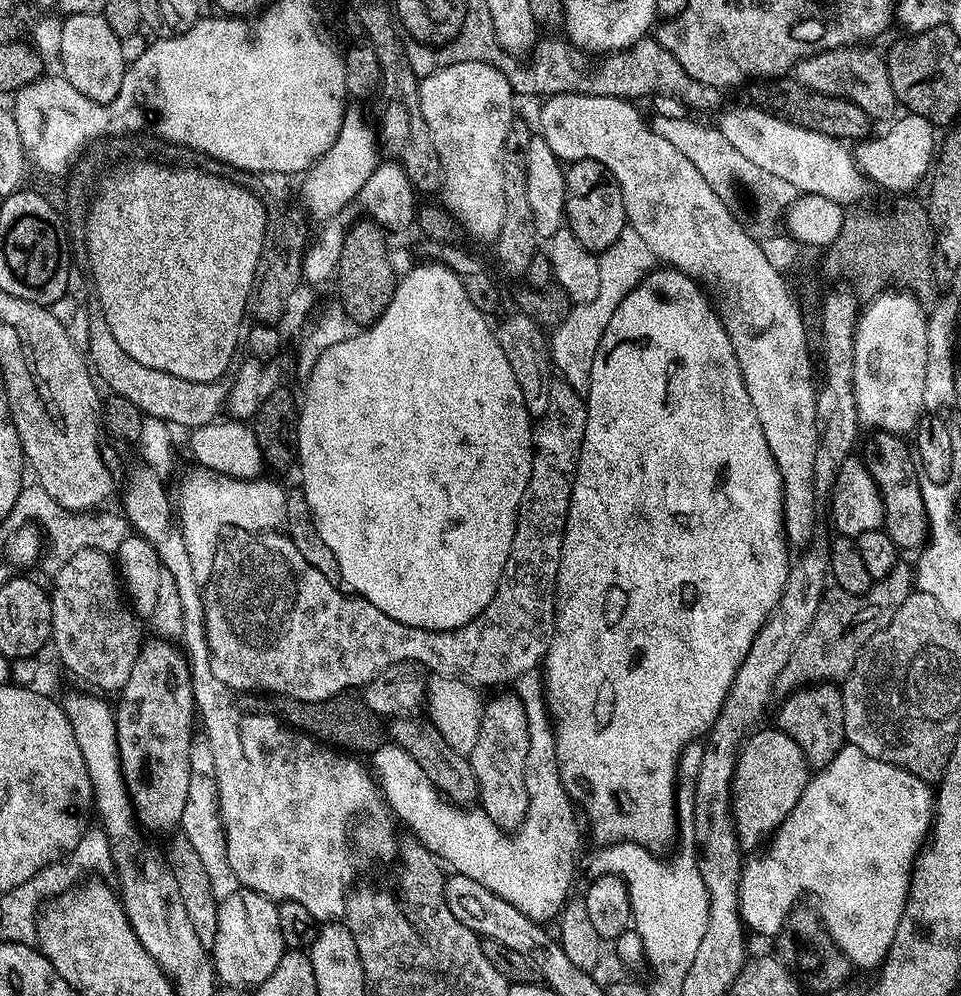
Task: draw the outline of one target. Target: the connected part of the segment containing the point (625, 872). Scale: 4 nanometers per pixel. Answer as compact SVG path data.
M612 842L592 860L593 873L612 873L624 880L629 892L629 902L632 907L631 923L644 940L644 955L646 960L656 960L656 964L691 964L698 951L700 937L706 933L708 918L708 892L700 873L698 852L695 847L684 848L672 864L659 860L645 845L639 844L633 848L630 842Z

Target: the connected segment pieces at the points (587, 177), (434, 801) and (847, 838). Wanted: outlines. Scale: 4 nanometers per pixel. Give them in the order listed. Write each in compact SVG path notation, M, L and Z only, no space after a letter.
M574 160L567 165L566 206L564 215L567 227L591 252L602 254L620 237L626 227L623 194L618 182L610 173L593 160Z
M535 671L528 672L515 681L514 688L520 691L523 719L528 719L524 757L528 813L520 827L515 829L513 840L505 829L492 823L483 810L468 812L472 810L436 795L420 768L404 752L397 752L395 748L380 752L377 761L383 775L379 780L388 807L405 825L410 824L420 834L430 851L449 860L459 875L482 882L482 886L522 910L522 914L531 920L549 922L560 916L570 899L568 891L576 872L580 828L572 809L573 797L568 795L560 780L560 768L556 764L556 733L541 677Z
M845 743L844 749L834 758L834 762L830 762L824 768L819 769L809 779L806 790L802 794L802 798L798 798L798 802L794 806L794 810L776 829L771 837L768 849L761 856L756 856L752 861L745 863L740 870L739 889L739 908L740 917L743 923L749 929L751 927L756 932L761 932L764 936L781 935L782 929L785 927L788 919L788 913L792 911L796 900L803 892L809 892L810 895L816 896L816 900L820 903L819 911L822 913L822 923L832 941L835 942L853 965L856 964L860 968L872 968L884 963L890 946L894 942L894 930L898 930L898 922L904 913L904 907L908 901L908 888L912 885L912 866L916 863L916 857L920 855L920 849L924 847L929 839L932 831L932 822L934 819L934 788L927 780L922 780L913 772L906 771L896 764L887 764L885 760L878 758L870 758L870 754L866 754L861 748L855 745Z

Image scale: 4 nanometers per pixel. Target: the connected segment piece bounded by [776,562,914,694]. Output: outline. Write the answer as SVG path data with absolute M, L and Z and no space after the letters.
M900 562L886 578L875 581L865 592L845 592L839 586L833 589L825 591L814 622L798 642L794 654L790 654L790 662L780 671L776 688L781 693L795 692L809 682L840 682L847 678L869 638L892 621L902 602L914 591L914 572Z

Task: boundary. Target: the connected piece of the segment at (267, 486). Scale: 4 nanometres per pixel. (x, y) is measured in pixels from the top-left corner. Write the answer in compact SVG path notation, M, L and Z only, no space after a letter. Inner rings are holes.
M197 467L182 482L180 494L176 497L176 518L180 533L189 551L190 566L193 567L194 580L206 585L212 578L214 556L217 546L228 527L237 525L242 529L252 531L275 531L284 524L286 514L287 491L274 480L266 479L266 476L254 480L234 479L232 476L222 475L209 468Z

